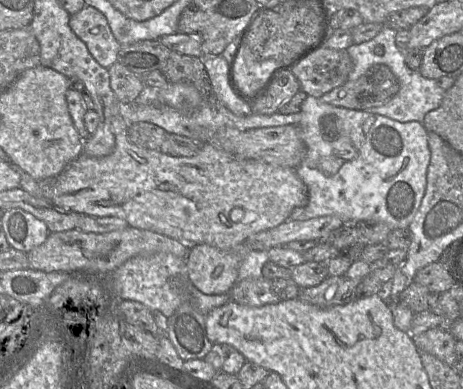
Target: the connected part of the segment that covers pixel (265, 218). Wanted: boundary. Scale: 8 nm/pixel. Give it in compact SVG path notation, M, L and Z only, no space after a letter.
M116 106L111 121L112 133L115 137L115 147L112 153L104 157L90 157L82 153L58 176L38 182L42 189L42 198L47 199L54 206L64 210L71 210L93 217L117 217L125 220L131 227L162 234L189 245L208 244L225 251L238 247L257 233L276 228L285 223L290 219L290 215L295 208L304 207L308 203L307 187L298 176L296 169L277 166L259 160L236 158L211 144L202 144L200 151L192 157L174 157L158 150L139 147L128 139L128 124L120 115L118 109L119 107Z

